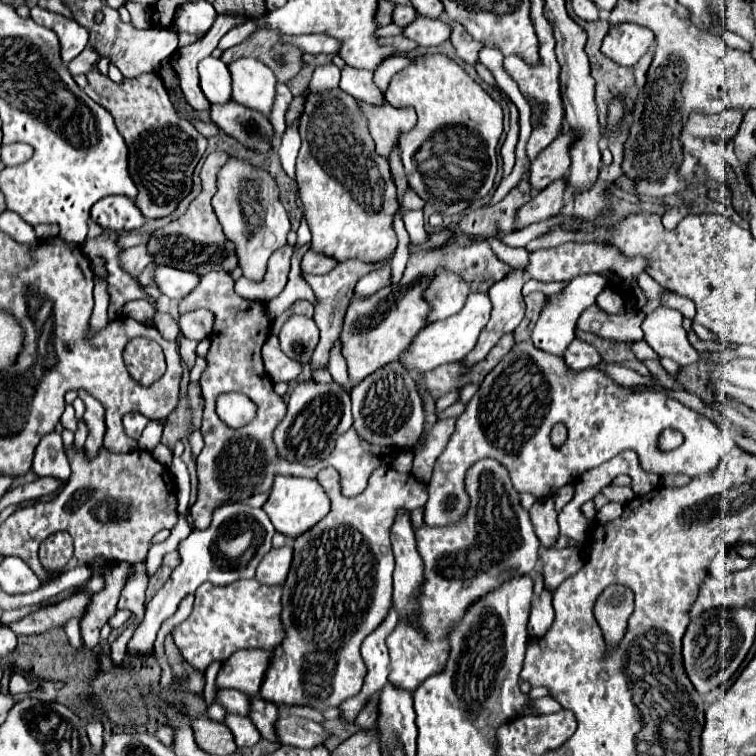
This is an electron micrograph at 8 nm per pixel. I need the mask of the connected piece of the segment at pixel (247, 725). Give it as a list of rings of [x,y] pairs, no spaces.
[[[228,713],[226,719],[224,719],[224,725],[232,731],[238,747],[250,747],[250,745],[254,745],[260,739],[258,729],[252,725],[252,721],[248,717]]]

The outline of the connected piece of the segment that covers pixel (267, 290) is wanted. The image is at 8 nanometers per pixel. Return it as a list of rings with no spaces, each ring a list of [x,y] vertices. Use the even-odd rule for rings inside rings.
[[[290,245],[278,249],[270,257],[266,279],[262,279],[262,283],[250,283],[250,279],[240,277],[234,285],[234,291],[250,301],[268,302],[274,299],[284,289],[284,285],[288,281],[290,257],[292,257],[292,247]]]

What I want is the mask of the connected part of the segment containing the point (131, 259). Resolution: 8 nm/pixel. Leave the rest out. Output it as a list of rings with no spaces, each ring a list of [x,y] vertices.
[[[136,245],[136,247],[130,247],[130,249],[124,249],[120,253],[120,267],[124,271],[128,271],[130,275],[140,275],[144,271],[144,267],[150,263],[148,257],[146,257],[146,247],[144,245]]]

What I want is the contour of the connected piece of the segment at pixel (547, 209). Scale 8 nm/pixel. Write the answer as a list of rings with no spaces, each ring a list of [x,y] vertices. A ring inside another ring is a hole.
[[[560,179],[558,183],[550,183],[546,189],[542,189],[538,195],[532,197],[532,201],[528,201],[526,205],[522,205],[518,209],[518,217],[514,223],[514,231],[544,221],[548,217],[554,217],[560,213],[562,205],[564,205],[564,191],[566,191],[566,181]]]

